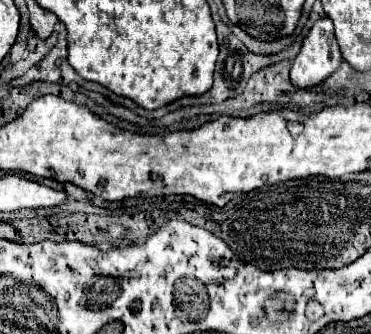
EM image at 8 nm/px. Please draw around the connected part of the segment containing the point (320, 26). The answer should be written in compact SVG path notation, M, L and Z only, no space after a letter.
M319 19L307 33L299 55L291 65L291 83L297 89L313 89L333 75L341 63L331 19Z

